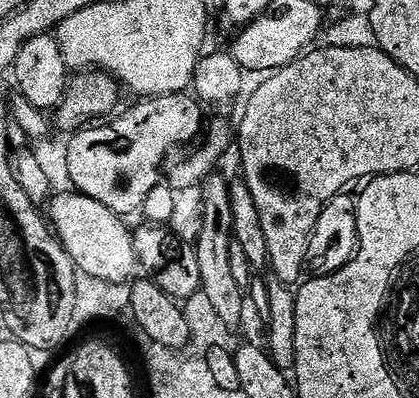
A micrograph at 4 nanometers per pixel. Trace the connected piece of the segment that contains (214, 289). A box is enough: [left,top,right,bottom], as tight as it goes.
[193,175,245,327]

